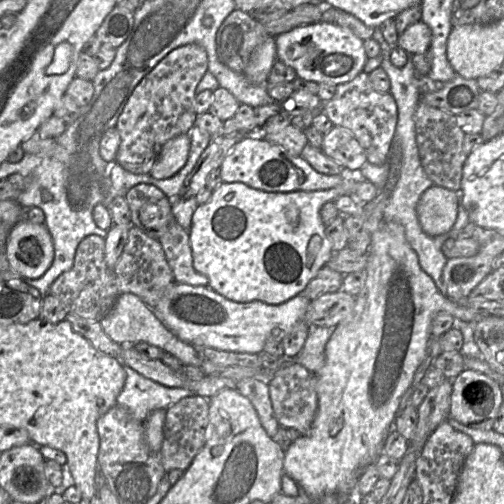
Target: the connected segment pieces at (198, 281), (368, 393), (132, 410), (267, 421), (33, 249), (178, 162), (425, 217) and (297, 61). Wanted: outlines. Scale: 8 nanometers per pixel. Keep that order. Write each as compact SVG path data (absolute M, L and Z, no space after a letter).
M177 221L168 225L166 231L158 237L158 241L173 272L174 282L208 286L208 278L193 267L189 234Z
M381 221L381 226L372 233L365 271L366 280L361 291L355 297L353 313L334 328L333 334L326 345L325 363L317 373L314 373L316 375L316 392L318 397L318 409L315 418L309 431L293 441L285 453L285 474L293 479L298 487L302 487L308 496L314 499L321 498L326 494L352 493L367 466L376 461L377 457L383 452L385 438L392 430L395 430L394 421L397 416L401 397L411 386L415 371L426 357L429 340L432 337L431 324L435 315L440 311L444 311L453 316L456 320L467 322L477 322L485 317L485 315L465 305L458 304L439 291L433 279L421 268L416 252L406 239L404 227L399 223Z
M124 366L126 379L117 397L123 407L136 421L145 422L155 410L168 409L181 399L195 395L185 388L167 387L148 379L129 366Z
M246 378L236 382L237 390L252 403L267 434L272 438L280 424L275 416L270 399L268 381Z
M22 219L10 231L6 241L6 256L11 268L29 279L37 279L51 266L54 245L45 224Z
M189 134L178 135L166 142L150 175L155 179L167 179L174 176L186 164L190 145Z
M432 185L425 190L416 206L422 230L430 236L449 232L457 219L458 197L455 191Z
M315 22L275 37L277 60L292 67L298 77L317 83L339 85L353 80L368 60L364 41L349 28L336 23Z

